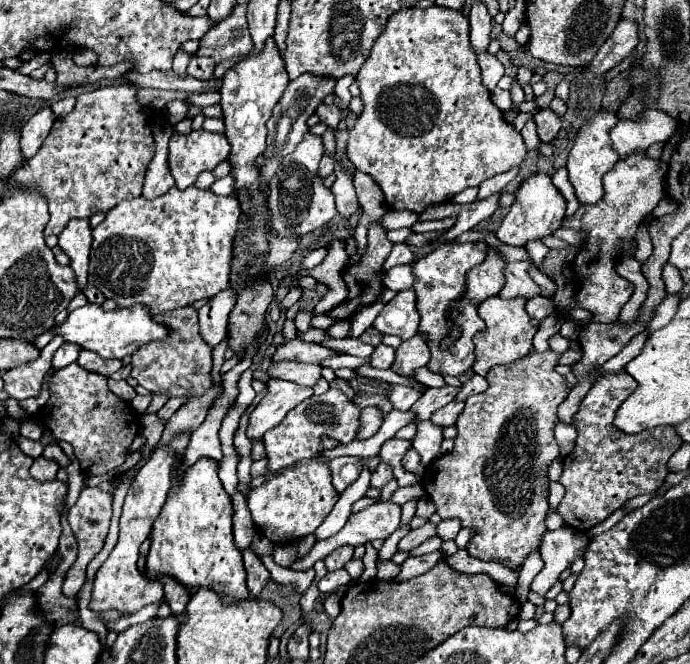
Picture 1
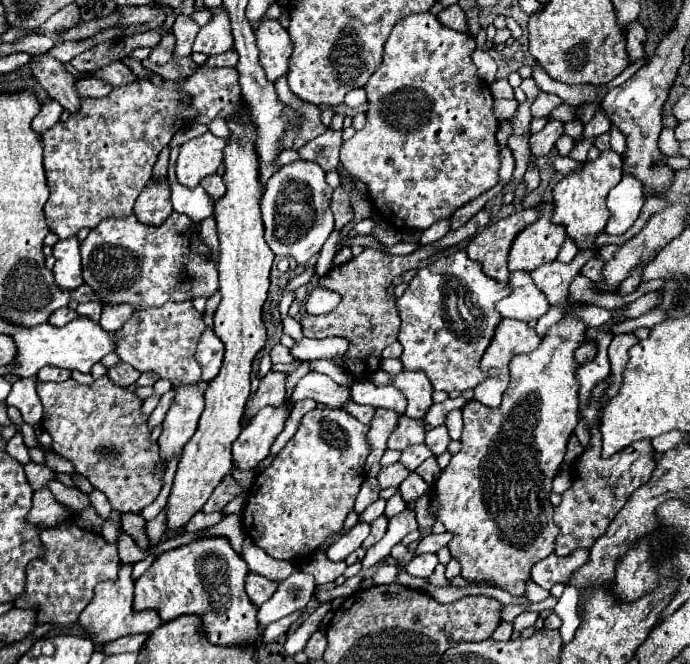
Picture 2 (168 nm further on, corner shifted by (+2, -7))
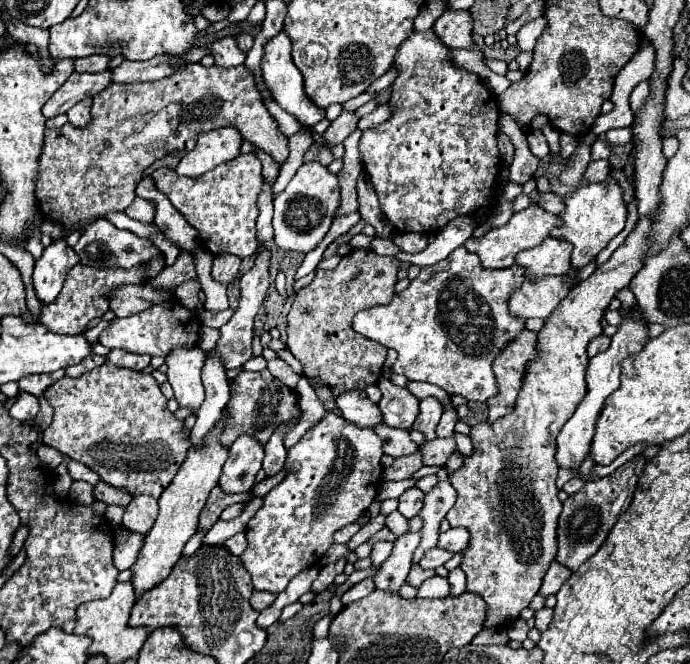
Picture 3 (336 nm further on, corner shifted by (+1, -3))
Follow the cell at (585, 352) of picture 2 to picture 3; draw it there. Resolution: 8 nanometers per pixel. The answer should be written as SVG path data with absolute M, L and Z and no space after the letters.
M598 335L598 337L594 337L590 343L588 343L588 357L594 357L596 353L600 353L600 351L604 351L606 347L610 345L610 337L606 337L606 335Z

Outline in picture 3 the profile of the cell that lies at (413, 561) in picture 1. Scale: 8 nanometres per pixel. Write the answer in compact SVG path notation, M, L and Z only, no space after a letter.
M434 547L434 549L428 549L428 551L424 553L424 557L420 559L420 567L422 567L422 569L438 569L438 567L442 567L450 557L452 557L450 551L444 551L444 549Z

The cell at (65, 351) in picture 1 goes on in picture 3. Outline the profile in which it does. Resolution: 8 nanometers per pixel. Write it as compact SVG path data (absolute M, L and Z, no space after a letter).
M66 371L34 373L34 375L28 375L28 377L22 377L22 379L18 381L18 385L20 385L20 391L26 391L26 393L32 393L32 395L40 397L46 387L50 387L52 383L56 383L56 381L62 379L64 375L66 375Z

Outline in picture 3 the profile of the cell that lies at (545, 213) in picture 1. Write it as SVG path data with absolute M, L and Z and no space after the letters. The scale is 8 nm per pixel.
M546 237L540 245L524 249L516 255L516 265L526 269L526 277L564 275L570 267L570 243Z

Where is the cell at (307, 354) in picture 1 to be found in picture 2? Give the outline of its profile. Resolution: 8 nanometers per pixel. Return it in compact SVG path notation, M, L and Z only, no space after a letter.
M269 371L261 383L259 389L249 397L249 403L245 407L243 419L249 423L253 415L257 415L259 409L271 405L271 407L281 407L285 403L285 373Z

